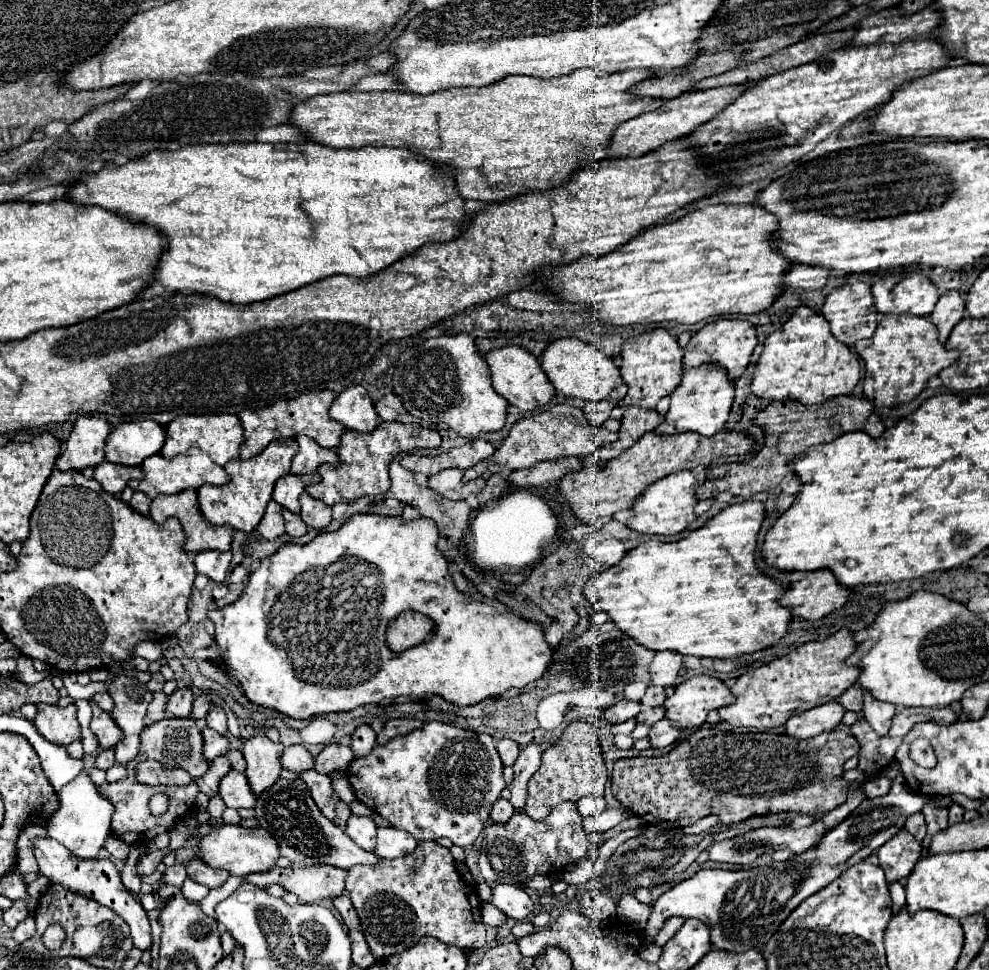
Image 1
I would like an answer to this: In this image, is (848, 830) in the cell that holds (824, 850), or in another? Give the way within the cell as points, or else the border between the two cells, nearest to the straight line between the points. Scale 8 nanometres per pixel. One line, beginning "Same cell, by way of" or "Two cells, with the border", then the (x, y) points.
Same cell, by way of (833, 836)

